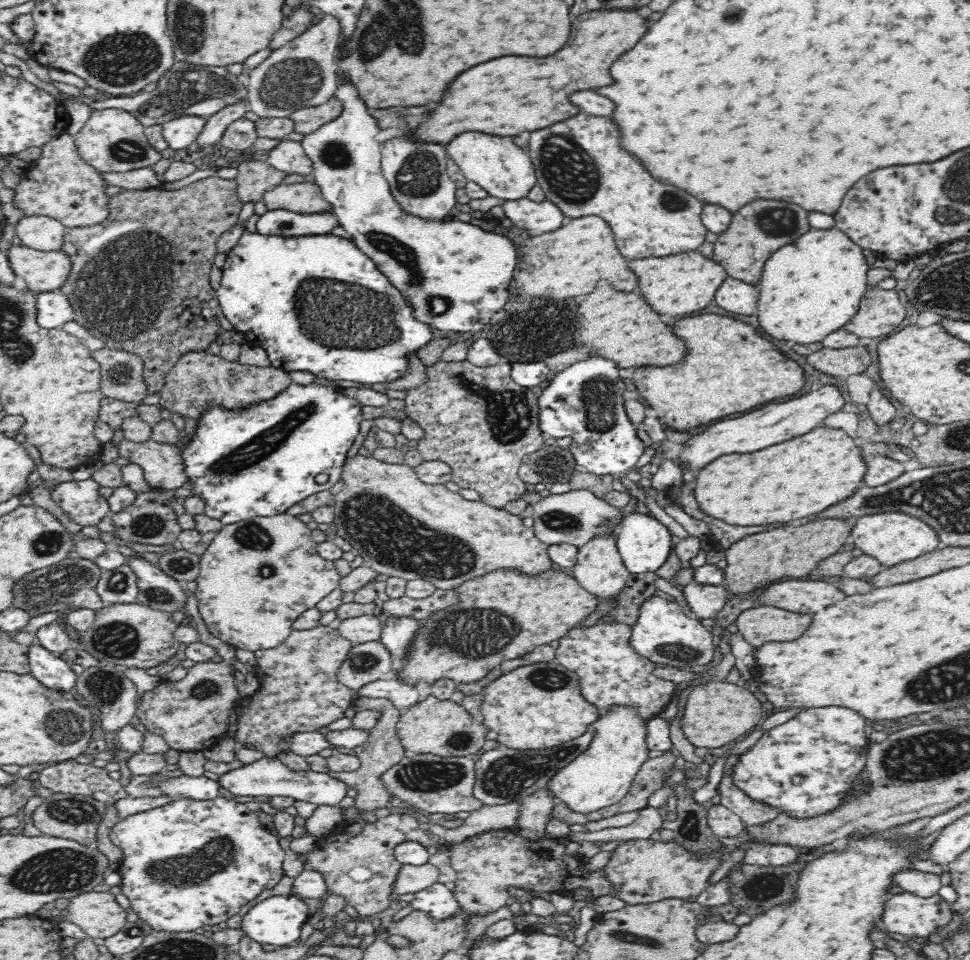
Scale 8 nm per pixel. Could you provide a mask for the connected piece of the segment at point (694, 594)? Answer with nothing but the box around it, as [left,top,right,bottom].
[682,581,726,618]

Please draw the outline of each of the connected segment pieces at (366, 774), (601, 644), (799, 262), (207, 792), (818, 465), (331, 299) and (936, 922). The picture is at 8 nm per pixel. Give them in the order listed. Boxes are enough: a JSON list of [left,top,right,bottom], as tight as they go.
[[304,696,405,812],[555,610,676,720],[757,227,870,345],[124,771,221,800],[692,427,866,526],[215,203,432,388],[880,892,953,937]]

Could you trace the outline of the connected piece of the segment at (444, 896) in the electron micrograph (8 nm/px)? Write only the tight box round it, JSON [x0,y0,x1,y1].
[410,882,464,922]

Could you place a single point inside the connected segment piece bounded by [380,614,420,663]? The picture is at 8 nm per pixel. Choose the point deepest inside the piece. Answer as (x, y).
(396, 634)

